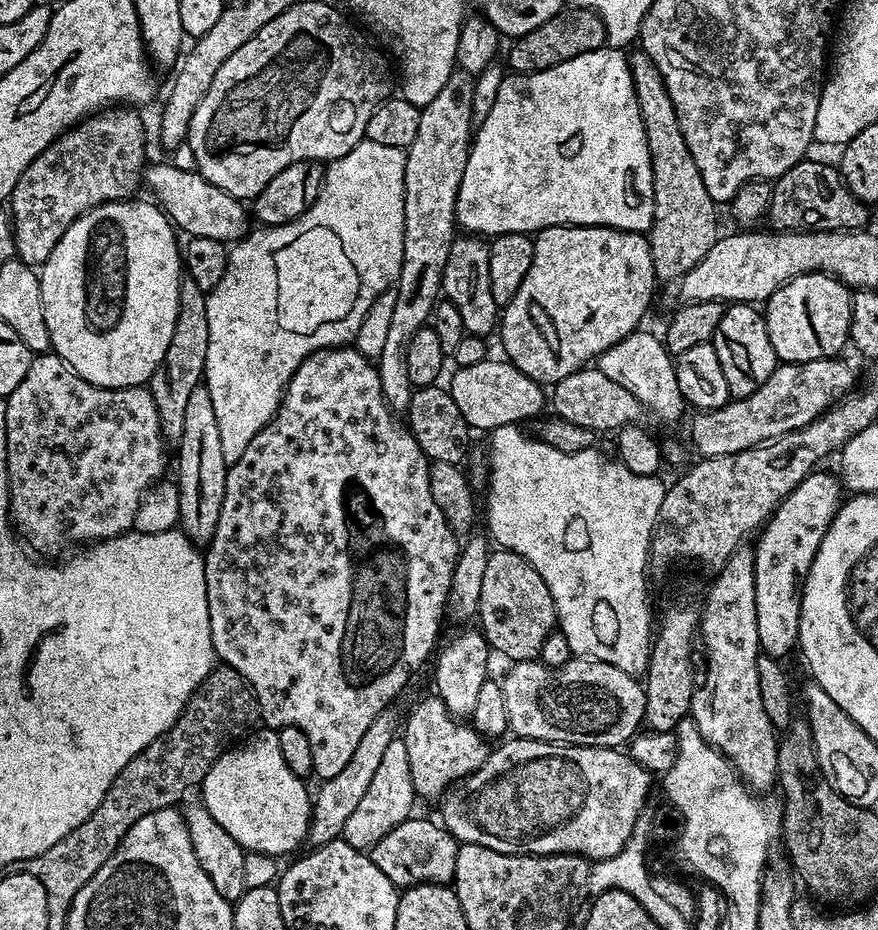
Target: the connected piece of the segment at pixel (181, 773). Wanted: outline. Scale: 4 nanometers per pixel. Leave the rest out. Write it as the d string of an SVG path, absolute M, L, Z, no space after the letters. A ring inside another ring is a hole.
M213 667L212 673L200 683L192 697L186 702L180 717L161 736L154 738L154 742L150 742L150 746L143 748L137 756L130 758L130 762L126 762L126 766L122 766L118 778L114 778L114 782L110 782L110 790L106 790L104 801L100 803L98 810L94 810L94 814L90 814L90 818L86 818L86 822L82 822L73 832L66 834L66 838L62 838L54 846L50 846L50 850L24 860L24 870L30 870L34 874L34 882L40 882L44 886L46 907L49 910L68 909L72 904L72 899L78 894L78 890L82 890L82 886L86 882L90 882L90 878L94 878L94 874L98 874L98 870L102 870L106 858L110 858L110 854L114 854L114 850L118 850L118 846L122 842L122 838L126 838L130 826L134 826L134 822L138 822L138 818L142 818L146 814L154 814L154 810L176 808L179 800L195 784L196 787L203 785L204 775L208 773L210 766L214 766L216 759L229 751L234 742L239 741L253 727L253 725L251 726L252 719L255 721L257 716L256 696L246 682L246 678L242 678L242 674L238 674L238 670L233 668Z

